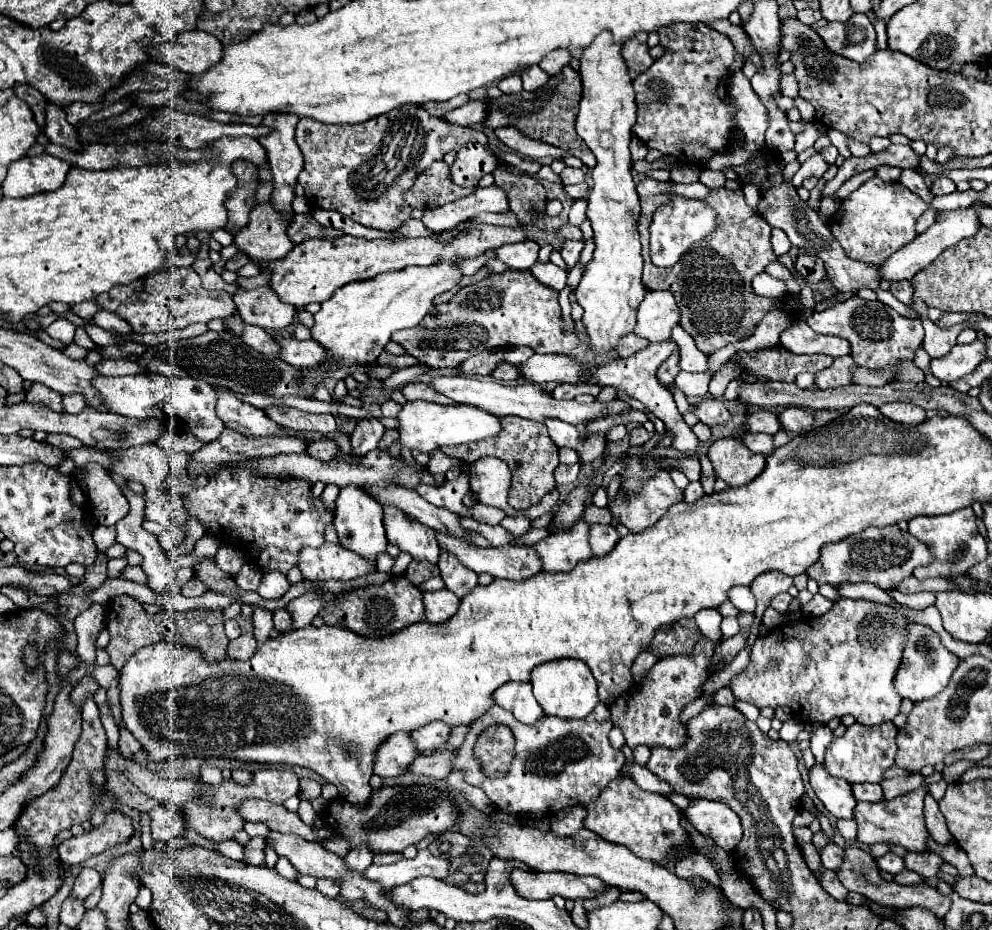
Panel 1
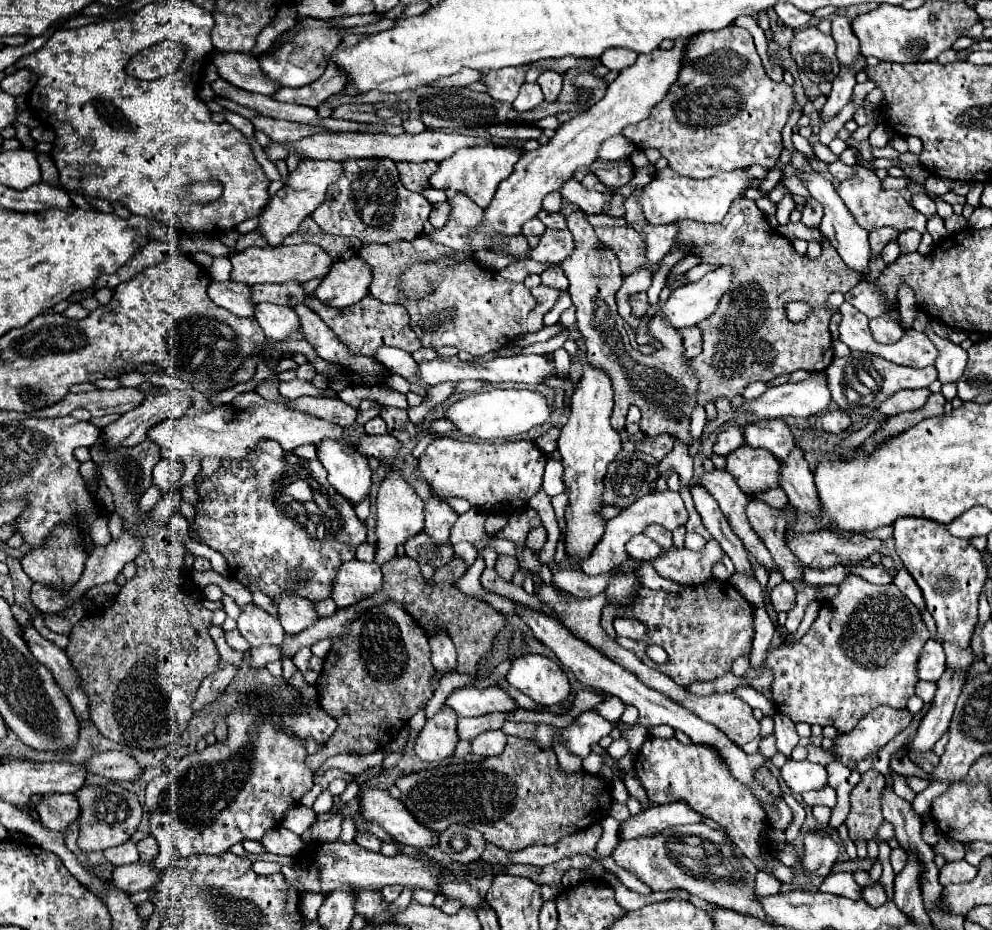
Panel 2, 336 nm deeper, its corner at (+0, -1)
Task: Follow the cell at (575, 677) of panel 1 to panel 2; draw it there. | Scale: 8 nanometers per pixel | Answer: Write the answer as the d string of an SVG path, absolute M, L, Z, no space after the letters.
M522 655L514 659L506 681L546 707L568 701L572 693L566 673L544 655Z

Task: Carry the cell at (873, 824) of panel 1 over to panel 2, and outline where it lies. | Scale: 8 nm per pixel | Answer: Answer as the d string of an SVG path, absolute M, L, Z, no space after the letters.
M810 831L804 837L802 865L810 873L818 877L826 877L830 873L832 863L838 859L838 853L840 853L838 839L834 839L830 833L820 837L816 831Z

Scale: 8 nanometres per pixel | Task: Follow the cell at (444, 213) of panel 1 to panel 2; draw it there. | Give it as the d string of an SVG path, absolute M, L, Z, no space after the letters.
M472 147L472 149L460 149L456 155L444 159L440 163L440 169L432 175L430 185L440 187L450 195L456 191L464 191L466 195L472 197L472 201L478 207L488 207L498 185L512 173L514 165L518 161L518 151L516 147Z

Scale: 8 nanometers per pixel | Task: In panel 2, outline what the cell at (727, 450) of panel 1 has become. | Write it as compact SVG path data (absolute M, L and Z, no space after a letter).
M742 445L726 455L726 471L734 475L744 493L766 491L778 487L780 461L766 449Z

